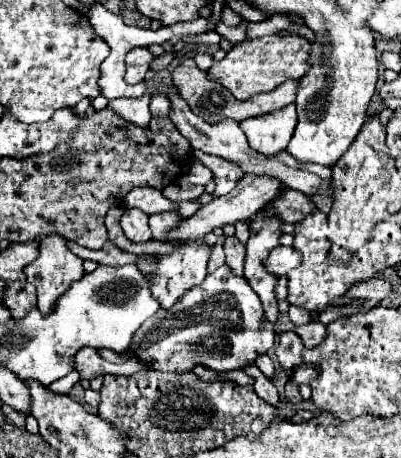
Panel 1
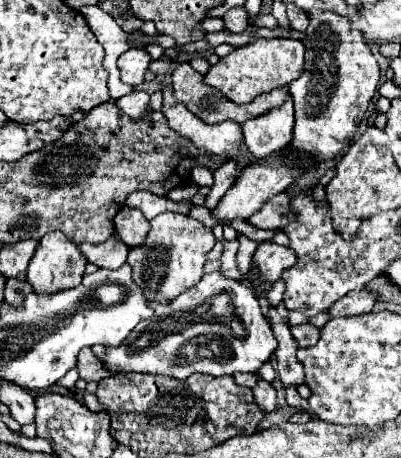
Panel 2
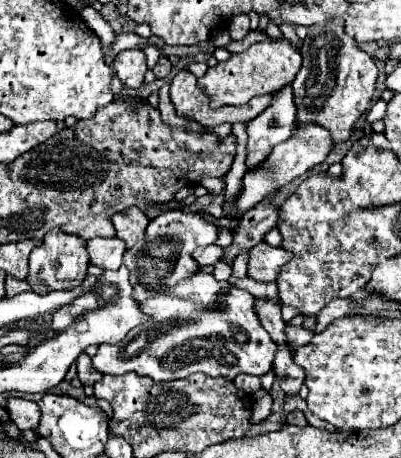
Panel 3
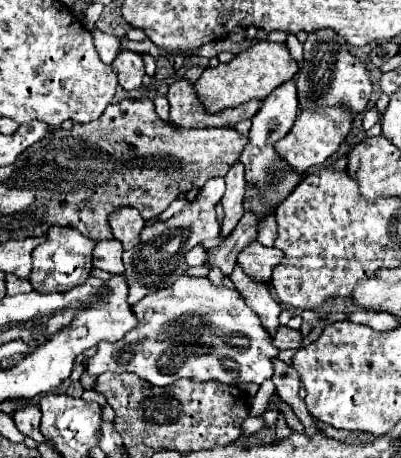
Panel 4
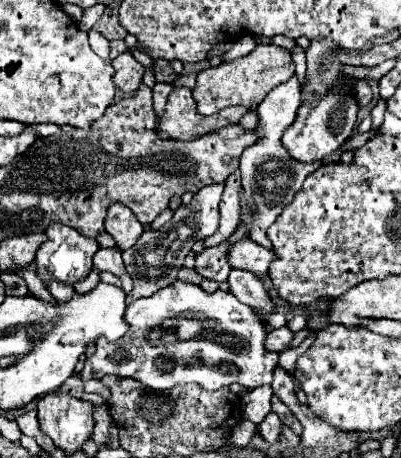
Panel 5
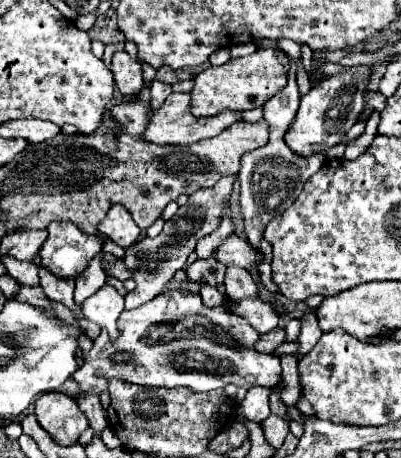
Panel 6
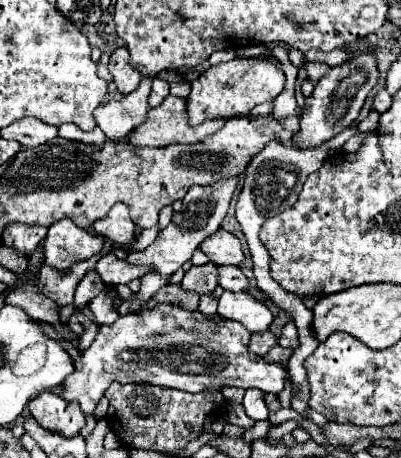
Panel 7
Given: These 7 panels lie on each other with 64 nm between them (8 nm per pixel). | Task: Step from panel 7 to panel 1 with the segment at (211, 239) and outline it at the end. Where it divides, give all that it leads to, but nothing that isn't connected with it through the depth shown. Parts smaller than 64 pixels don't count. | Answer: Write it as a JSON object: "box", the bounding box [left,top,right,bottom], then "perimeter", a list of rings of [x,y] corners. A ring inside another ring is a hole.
{"box":[262,246,300,278],"perimeter":[[[278,246],[278,248],[272,248],[272,252],[262,262],[272,276],[280,278],[280,276],[288,274],[288,270],[300,266],[300,254],[294,248]]]}

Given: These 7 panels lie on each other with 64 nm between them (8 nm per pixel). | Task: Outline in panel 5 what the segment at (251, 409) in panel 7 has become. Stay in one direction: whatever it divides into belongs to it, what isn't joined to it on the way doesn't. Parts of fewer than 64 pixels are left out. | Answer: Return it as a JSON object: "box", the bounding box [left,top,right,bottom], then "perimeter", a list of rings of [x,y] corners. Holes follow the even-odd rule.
{"box":[242,386,272,424],"perimeter":[[[260,386],[254,388],[252,392],[248,392],[242,398],[242,416],[254,424],[260,424],[266,414],[270,412],[270,398],[272,398],[272,388],[270,386]]]}

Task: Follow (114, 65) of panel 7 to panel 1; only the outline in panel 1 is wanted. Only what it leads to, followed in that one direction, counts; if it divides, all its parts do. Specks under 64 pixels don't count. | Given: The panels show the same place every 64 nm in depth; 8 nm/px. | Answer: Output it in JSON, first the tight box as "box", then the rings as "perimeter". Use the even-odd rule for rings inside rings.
{"box":[124,48,152,84],"perimeter":[[[134,48],[126,54],[126,76],[124,80],[128,84],[138,84],[144,80],[148,68],[150,68],[150,62],[152,62],[152,54],[148,48]]]}

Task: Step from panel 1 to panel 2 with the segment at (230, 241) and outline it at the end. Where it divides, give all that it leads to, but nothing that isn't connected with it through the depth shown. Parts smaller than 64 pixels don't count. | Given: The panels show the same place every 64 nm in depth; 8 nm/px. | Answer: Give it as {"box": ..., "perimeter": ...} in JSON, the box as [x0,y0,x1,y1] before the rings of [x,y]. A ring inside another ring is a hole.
{"box":[220,240,244,278],"perimeter":[[[238,240],[232,242],[224,242],[224,254],[220,258],[220,272],[224,272],[222,276],[228,278],[244,278],[244,274],[240,274],[238,266],[236,266],[236,252],[238,252]]]}

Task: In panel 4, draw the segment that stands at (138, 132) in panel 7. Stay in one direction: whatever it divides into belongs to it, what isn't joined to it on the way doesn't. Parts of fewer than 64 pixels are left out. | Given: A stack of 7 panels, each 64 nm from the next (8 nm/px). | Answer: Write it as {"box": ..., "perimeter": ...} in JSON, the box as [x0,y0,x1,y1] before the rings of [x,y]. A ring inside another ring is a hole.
{"box":[168,78,262,128],"perimeter":[[[178,78],[174,84],[170,84],[168,102],[170,102],[168,124],[172,124],[174,128],[234,126],[236,122],[240,122],[244,118],[252,118],[262,104],[260,100],[250,100],[236,108],[226,108],[218,114],[208,114],[208,112],[204,112],[200,100],[196,100],[194,86],[190,82],[186,82],[184,78]]]}

